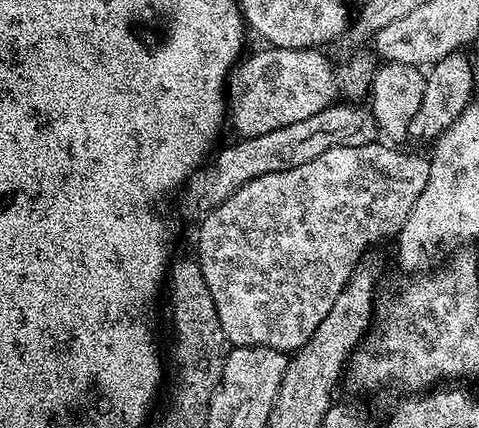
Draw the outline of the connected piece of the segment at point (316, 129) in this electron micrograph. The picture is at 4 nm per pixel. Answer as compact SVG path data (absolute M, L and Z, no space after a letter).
M337 103L318 111L318 115L310 115L310 119L302 119L299 123L290 123L290 127L278 127L278 131L266 131L266 135L240 137L233 145L228 145L220 154L215 154L216 162L205 163L193 172L183 186L184 205L192 213L203 215L226 203L238 187L242 187L250 179L258 179L258 175L268 175L274 171L286 171L290 167L298 167L301 163L310 163L310 159L318 159L322 151L330 151L330 147L362 147L371 145L377 140L378 128L371 108L364 109L360 103Z

